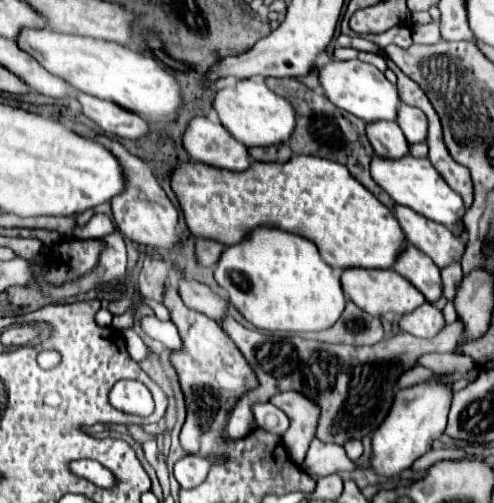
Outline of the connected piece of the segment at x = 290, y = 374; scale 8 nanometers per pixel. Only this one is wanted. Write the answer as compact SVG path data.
M226 317L222 329L236 343L236 347L246 357L252 367L258 387L245 394L236 403L228 415L222 435L228 439L242 439L248 435L252 417L252 403L268 402L268 399L282 391L298 391L304 397L310 397L320 407L320 419L316 437L324 443L346 445L350 439L362 439L372 435L378 425L390 413L394 403L394 391L398 379L418 365L418 357L424 353L454 353L462 341L464 325L456 321L446 325L440 335L430 339L418 339L408 333L398 333L388 341L380 341L372 347L354 347L354 345L328 345L318 341L308 341L300 337L280 337L264 331L252 331L242 327L232 317Z

